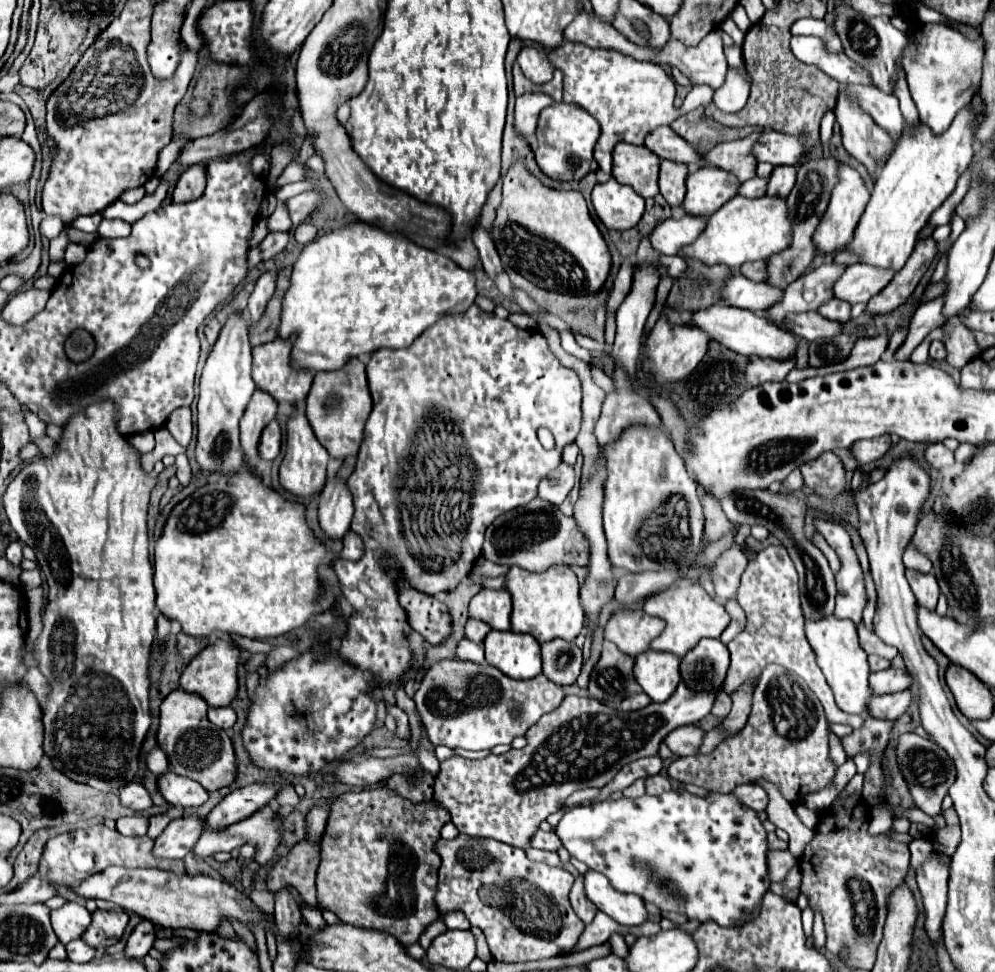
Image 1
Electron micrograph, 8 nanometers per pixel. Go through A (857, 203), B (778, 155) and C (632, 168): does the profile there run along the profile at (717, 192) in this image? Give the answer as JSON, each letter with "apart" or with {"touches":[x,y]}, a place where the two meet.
{"A":"apart","B":"apart","C":"apart"}

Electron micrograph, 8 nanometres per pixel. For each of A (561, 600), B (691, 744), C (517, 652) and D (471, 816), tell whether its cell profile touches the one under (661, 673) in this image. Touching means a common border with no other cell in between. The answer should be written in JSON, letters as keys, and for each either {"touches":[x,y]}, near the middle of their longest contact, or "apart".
{"A":"apart","B":"apart","C":"apart","D":{"touches":[669,696]}}

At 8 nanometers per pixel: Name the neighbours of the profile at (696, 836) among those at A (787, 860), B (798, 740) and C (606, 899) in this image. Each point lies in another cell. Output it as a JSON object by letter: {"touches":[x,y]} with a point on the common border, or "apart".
{"A":{"touches":[767,866]},"B":{"touches":[721,792]},"C":{"touches":[615,888]}}

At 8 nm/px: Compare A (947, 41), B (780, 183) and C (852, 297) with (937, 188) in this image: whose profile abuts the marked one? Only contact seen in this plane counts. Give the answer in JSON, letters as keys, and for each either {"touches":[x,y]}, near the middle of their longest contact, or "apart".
{"A":{"touches":[950,123]},"B":"apart","C":{"touches":[877,267]}}

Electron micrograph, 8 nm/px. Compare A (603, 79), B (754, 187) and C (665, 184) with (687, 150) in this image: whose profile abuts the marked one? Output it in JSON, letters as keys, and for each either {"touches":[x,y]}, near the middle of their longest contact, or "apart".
{"A":{"touches":[653,130]},"B":"apart","C":{"touches":[675,161]}}

